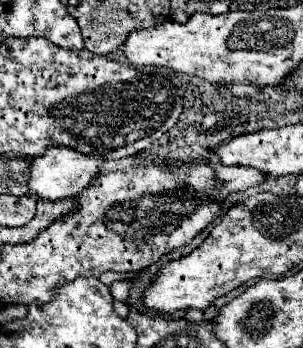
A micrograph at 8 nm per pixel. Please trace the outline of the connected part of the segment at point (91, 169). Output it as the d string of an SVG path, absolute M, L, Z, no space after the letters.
M48 146L44 156L30 160L28 170L28 196L42 198L42 200L60 200L60 198L74 198L78 196L90 180L98 174L102 160L94 160L94 156L82 156L80 152L72 152L72 148L62 146Z

